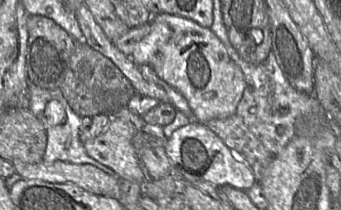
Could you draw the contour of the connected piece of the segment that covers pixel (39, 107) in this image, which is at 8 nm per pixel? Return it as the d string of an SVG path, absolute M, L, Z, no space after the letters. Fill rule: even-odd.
M29 82L28 92L29 109L39 118L47 131L47 146L42 158L43 162L63 161L80 165L89 164L107 172L115 178L120 178L111 168L99 163L87 154L85 145L79 137L83 117L78 116L73 111L59 88L43 89Z

